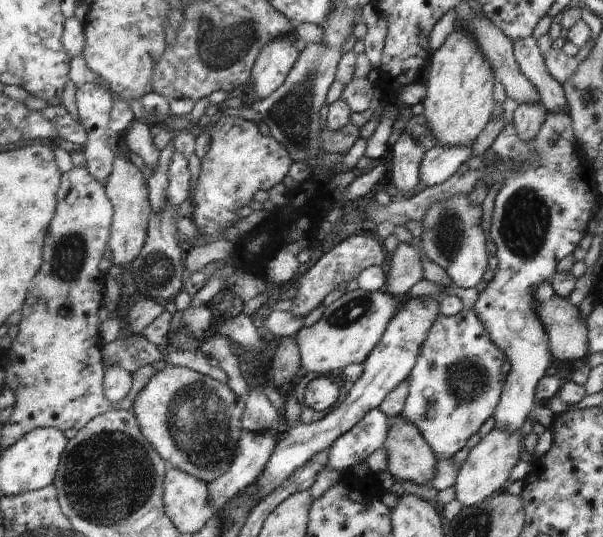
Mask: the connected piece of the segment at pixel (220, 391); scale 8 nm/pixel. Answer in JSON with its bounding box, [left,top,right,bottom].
[133,366,247,484]

